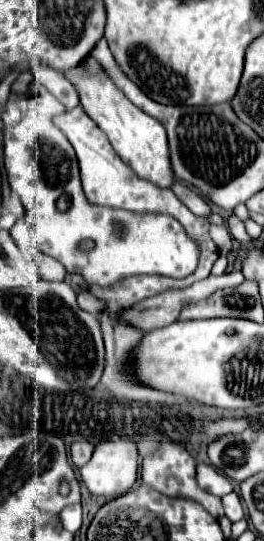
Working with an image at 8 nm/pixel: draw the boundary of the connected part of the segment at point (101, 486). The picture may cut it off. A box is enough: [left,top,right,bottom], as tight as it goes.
[81,439,137,497]

